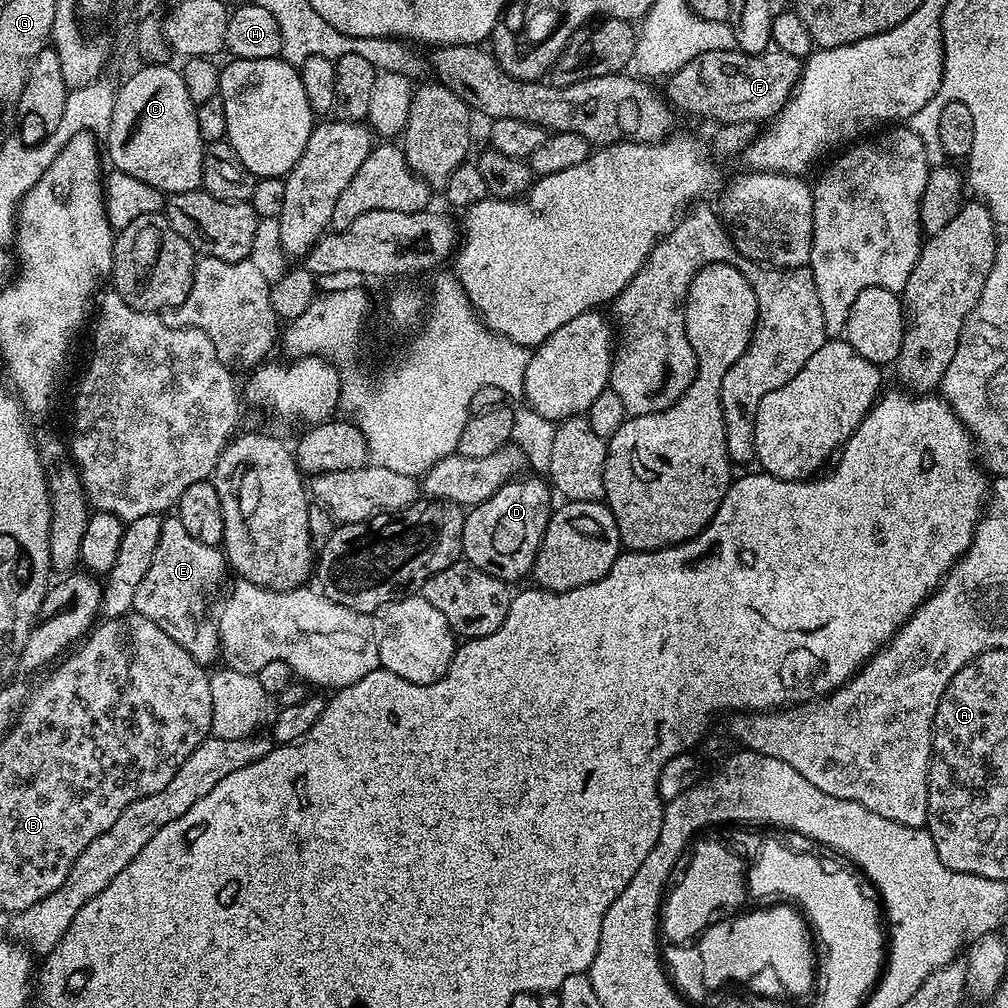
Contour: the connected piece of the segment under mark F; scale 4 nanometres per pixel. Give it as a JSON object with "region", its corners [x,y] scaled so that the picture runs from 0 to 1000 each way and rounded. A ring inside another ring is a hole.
{"region":[[[730,48],[716,50],[700,50],[700,54],[692,54],[681,65],[662,76],[661,98],[672,112],[684,111],[687,115],[695,115],[698,119],[711,119],[711,124],[741,123],[767,118],[778,107],[780,101],[790,90],[790,85],[797,71],[795,59],[779,51],[764,48],[752,55],[740,54]]]}

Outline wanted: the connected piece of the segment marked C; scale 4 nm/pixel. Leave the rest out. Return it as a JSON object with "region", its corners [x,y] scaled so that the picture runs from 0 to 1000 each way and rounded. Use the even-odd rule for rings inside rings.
{"region":[[[170,63],[143,63],[123,84],[116,86],[112,116],[105,134],[107,155],[111,158],[110,166],[121,173],[130,173],[132,177],[137,177],[164,192],[192,190],[199,186],[204,146],[200,133],[196,133],[195,104],[188,97],[188,89],[185,89],[182,74],[176,68],[174,71],[171,66]]]}

